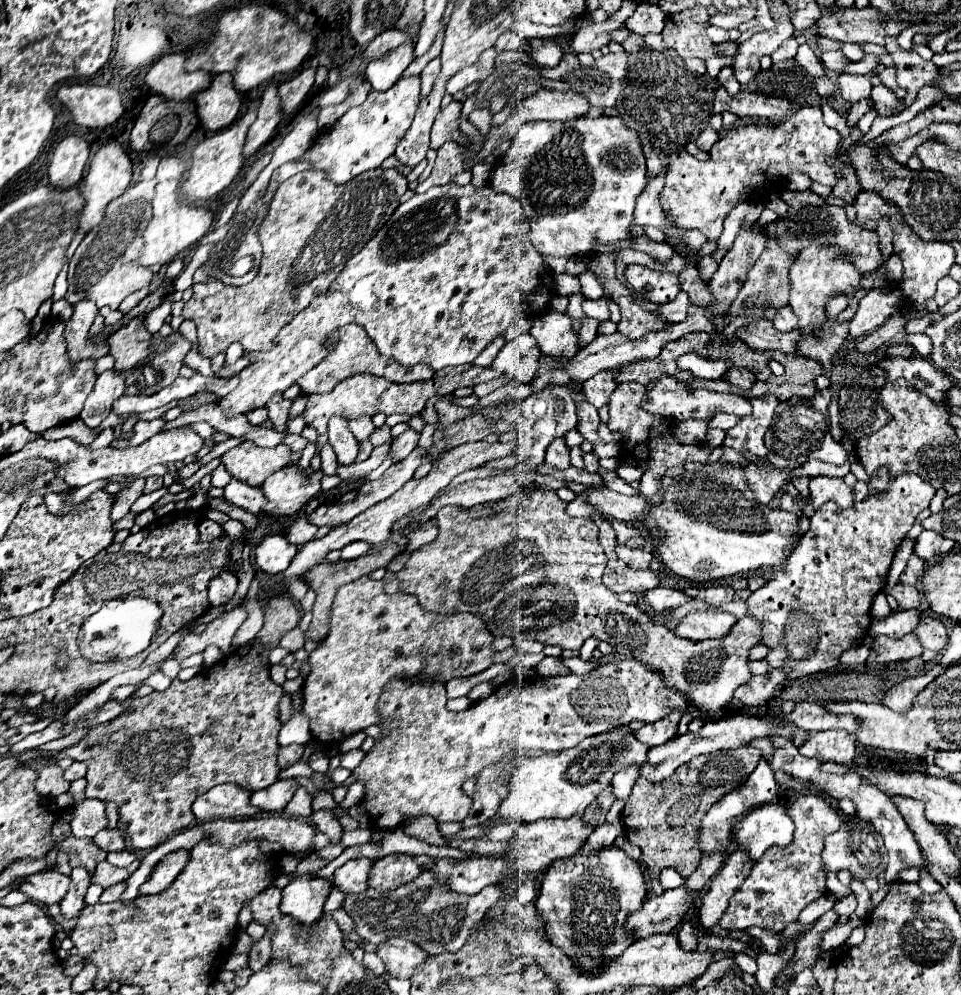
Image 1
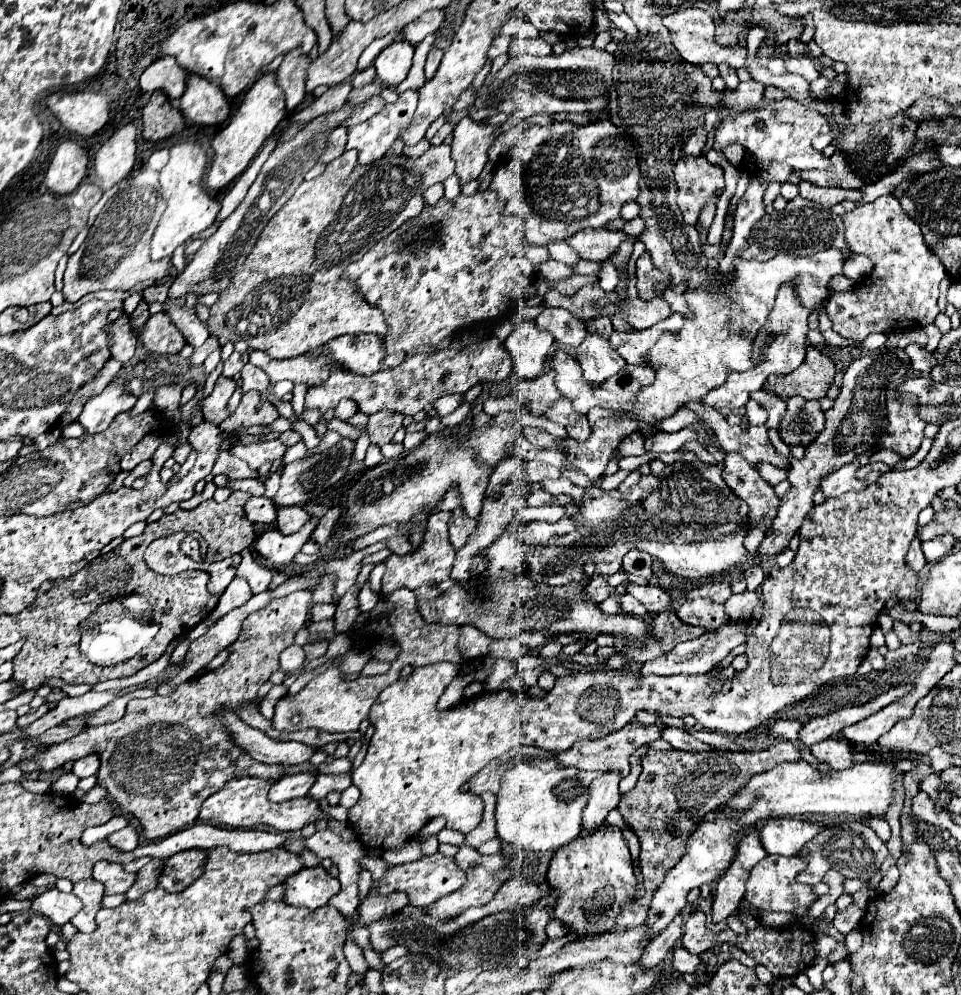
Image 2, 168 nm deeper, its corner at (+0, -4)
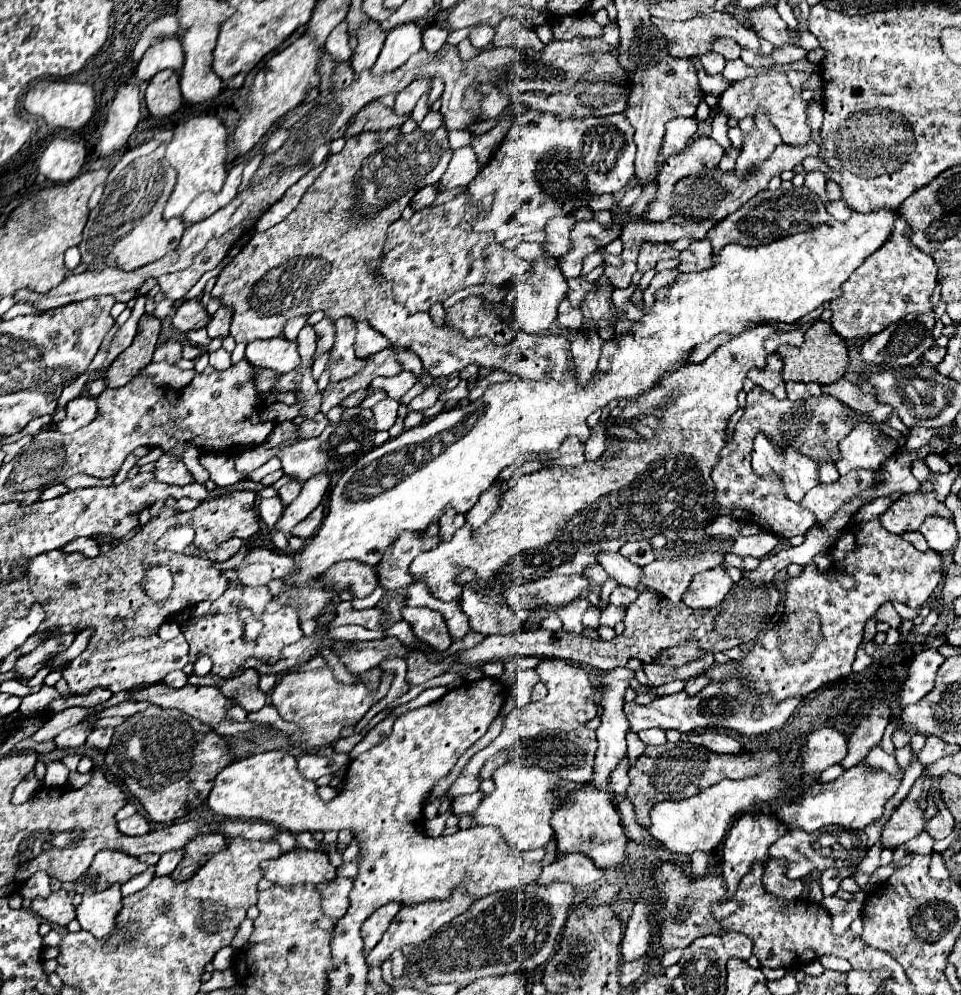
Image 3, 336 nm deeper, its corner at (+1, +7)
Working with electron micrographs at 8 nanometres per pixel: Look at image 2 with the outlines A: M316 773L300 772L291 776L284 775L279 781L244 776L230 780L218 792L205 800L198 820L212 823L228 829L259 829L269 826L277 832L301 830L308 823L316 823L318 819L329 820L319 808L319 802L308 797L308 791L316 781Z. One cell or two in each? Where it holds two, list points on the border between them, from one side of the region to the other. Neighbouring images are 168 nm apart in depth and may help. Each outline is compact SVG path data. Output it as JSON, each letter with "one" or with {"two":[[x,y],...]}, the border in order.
{"A":{"two":[[273,782],[266,795],[272,802],[282,802],[306,795]]}}

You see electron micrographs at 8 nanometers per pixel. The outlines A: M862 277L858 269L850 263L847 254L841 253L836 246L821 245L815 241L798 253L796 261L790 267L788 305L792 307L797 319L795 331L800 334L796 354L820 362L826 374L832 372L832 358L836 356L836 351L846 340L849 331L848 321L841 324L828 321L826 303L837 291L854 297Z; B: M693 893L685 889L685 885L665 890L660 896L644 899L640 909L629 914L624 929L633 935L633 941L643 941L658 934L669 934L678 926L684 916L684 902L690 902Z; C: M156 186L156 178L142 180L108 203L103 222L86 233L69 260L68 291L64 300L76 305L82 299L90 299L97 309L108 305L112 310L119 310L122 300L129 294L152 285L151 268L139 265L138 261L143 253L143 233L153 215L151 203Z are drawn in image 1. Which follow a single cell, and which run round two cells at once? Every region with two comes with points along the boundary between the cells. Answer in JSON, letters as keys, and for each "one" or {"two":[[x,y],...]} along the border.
{"A":"one","B":"one","C":"one"}

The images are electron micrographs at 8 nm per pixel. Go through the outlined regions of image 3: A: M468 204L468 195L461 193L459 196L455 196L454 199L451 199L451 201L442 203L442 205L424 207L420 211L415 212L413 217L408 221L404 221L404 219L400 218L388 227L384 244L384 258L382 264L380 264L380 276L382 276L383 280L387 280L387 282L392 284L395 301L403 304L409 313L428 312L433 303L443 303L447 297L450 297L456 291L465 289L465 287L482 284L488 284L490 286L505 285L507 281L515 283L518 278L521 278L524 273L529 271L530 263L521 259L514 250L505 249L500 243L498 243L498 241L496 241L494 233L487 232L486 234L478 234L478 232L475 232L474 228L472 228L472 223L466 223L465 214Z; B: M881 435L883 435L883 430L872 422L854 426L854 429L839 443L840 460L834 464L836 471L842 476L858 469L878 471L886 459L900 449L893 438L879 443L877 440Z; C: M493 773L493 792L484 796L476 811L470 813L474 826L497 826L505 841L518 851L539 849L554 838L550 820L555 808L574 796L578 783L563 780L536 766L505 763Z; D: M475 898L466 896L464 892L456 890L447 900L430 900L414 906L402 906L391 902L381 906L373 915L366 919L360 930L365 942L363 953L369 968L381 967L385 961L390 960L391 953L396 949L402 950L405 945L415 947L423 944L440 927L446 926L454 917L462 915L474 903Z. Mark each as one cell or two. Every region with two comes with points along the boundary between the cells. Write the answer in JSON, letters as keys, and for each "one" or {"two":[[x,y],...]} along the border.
{"A":"one","B":"one","C":"one","D":{"two":[[401,905],[376,945],[367,955]]}}

